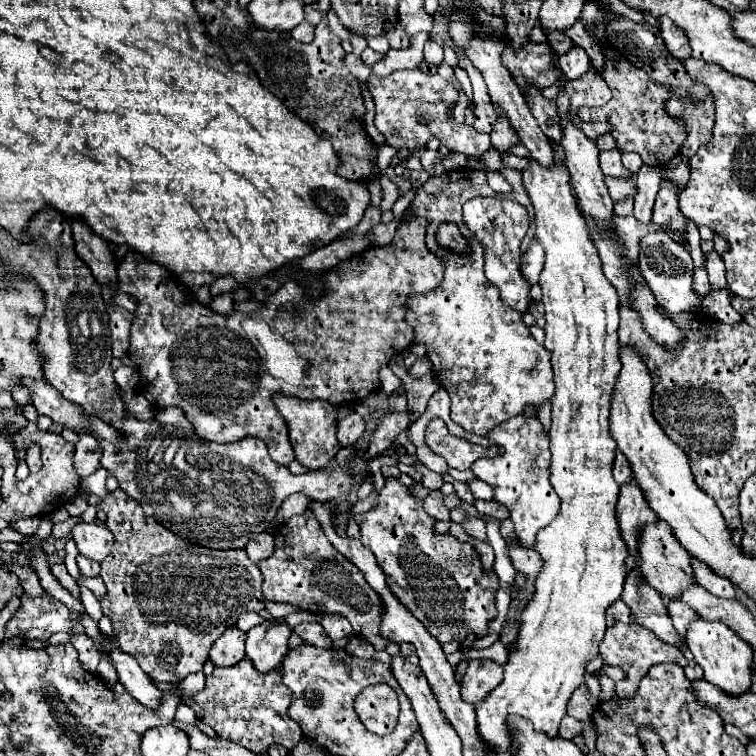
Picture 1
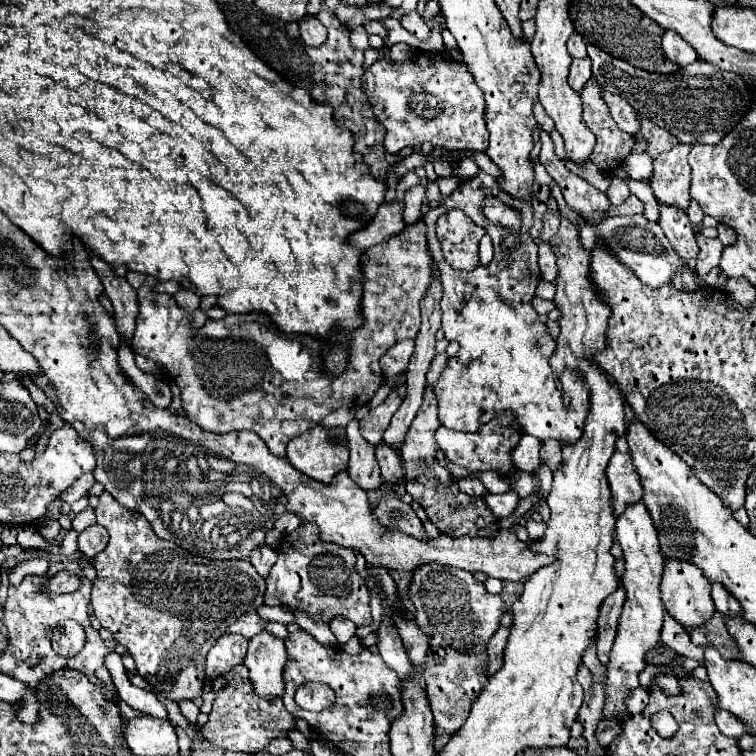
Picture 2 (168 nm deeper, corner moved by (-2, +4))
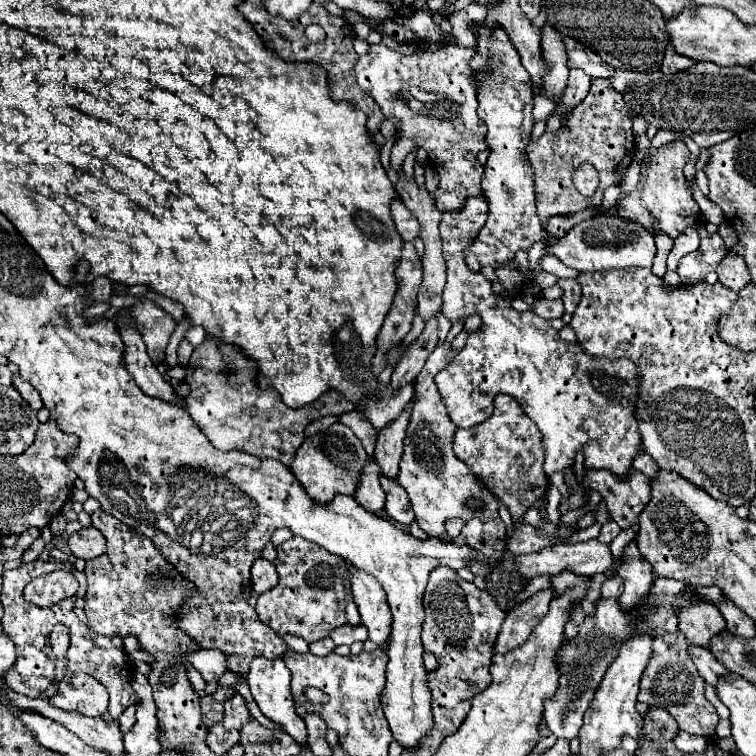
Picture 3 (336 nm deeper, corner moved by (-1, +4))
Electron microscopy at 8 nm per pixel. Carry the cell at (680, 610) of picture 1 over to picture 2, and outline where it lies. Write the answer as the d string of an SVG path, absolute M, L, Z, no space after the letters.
M714 615L714 619L710 619L710 623L706 623L706 627L690 629L690 637L696 645L718 649L724 659L742 659L740 649L738 649L734 637L728 633L728 627L720 615Z

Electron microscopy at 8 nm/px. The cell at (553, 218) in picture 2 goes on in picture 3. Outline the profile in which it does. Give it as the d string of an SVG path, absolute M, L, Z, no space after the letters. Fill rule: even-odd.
M591 79L591 89L587 97L573 109L567 123L555 133L543 133L537 141L529 141L527 155L535 171L535 195L537 195L537 213L543 223L555 215L567 215L585 211L593 205L601 205L603 191L611 185L617 185L627 165L635 155L635 133L627 115L633 113L631 105L611 87L607 79ZM581 163L595 163L599 173L599 187L593 197L583 197L573 185L573 173Z

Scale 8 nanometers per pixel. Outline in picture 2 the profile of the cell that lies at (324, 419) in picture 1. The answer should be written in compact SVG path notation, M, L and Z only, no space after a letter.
M314 427L306 433L302 433L300 437L292 439L288 443L288 461L304 475L308 475L310 479L316 479L320 483L330 485L334 475L338 475L340 471L344 471L348 467L348 443L344 441L344 429L338 429L338 433L342 435L342 439L330 439L328 437L328 429L324 427Z

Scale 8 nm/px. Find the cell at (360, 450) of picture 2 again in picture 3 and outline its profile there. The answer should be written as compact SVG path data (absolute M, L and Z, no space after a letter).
M367 457L365 467L361 471L361 483L357 485L355 499L369 511L377 513L385 505L385 493L379 485L379 471L377 471L377 461L375 457Z

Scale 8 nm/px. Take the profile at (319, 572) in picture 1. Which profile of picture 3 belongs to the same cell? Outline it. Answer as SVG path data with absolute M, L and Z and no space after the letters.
M293 537L277 547L275 567L279 573L277 587L265 591L257 599L257 615L267 623L277 635L299 635L307 643L325 639L335 627L343 623L359 625L361 615L353 603L353 593L349 591L349 567L347 559L341 559L317 543L301 537Z

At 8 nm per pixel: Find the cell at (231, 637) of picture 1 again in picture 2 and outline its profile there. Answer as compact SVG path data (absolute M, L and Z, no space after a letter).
M242 635L220 637L206 657L206 667L204 667L206 677L212 681L218 675L224 675L232 667L240 665L248 651L246 647L248 647L248 643L246 643L246 639L242 639Z

